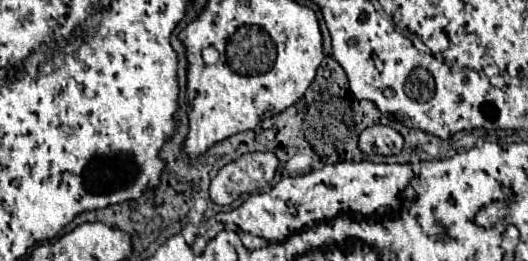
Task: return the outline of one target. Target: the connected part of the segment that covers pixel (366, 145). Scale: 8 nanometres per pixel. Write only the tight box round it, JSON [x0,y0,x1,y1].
[359,125,403,155]

